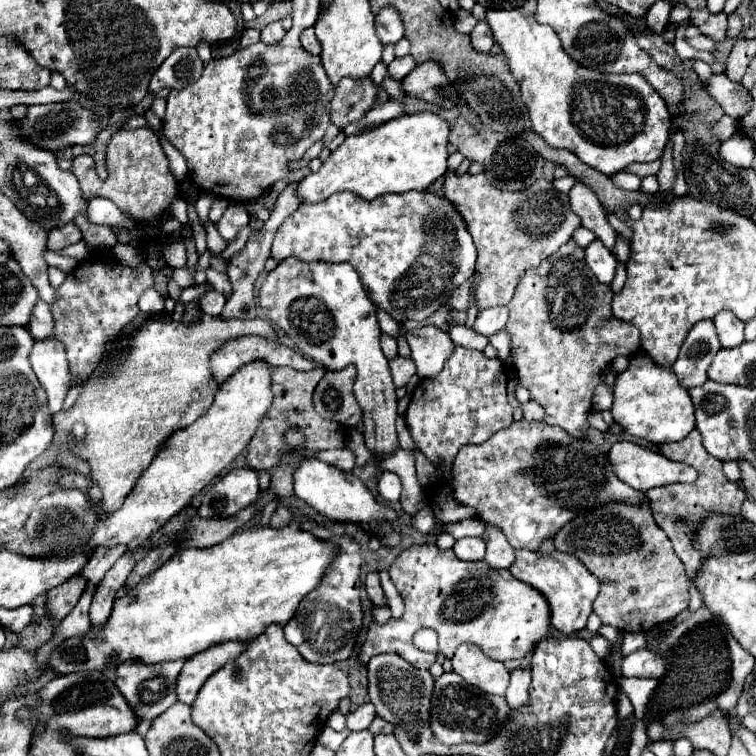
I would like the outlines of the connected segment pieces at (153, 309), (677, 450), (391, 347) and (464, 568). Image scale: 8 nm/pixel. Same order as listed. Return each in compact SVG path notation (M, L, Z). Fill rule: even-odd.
M149 287L139 299L139 309L145 313L159 313L163 309L163 297L153 287Z
M691 431L685 439L681 439L677 443L663 445L661 453L665 457L673 459L673 461L683 461L683 463L689 463L691 467L695 467L697 473L699 473L699 479L693 485L663 485L663 487L657 487L657 489L649 489L645 495L653 503L653 513L655 513L657 525L671 539L671 543L675 547L675 553L679 557L701 557L699 553L693 551L693 545L689 543L689 537L687 537L687 529L677 527L675 519L685 519L689 525L699 525L699 521L703 517L707 517L709 513L739 515L741 513L741 505L745 501L745 491L737 483L731 483L723 475L721 461L717 461L713 455L709 455L705 451L705 447L701 445L701 437L699 437L697 431Z
M381 333L381 349L383 349L387 359L393 359L397 355L397 341L391 335Z
M413 545L409 549L403 549L397 555L395 563L389 569L389 575L405 601L405 613L397 621L389 619L385 625L377 625L377 623L369 625L367 639L359 653L359 663L367 663L373 655L379 655L379 653L399 653L413 667L429 669L437 661L437 655L419 651L413 645L413 635L421 627L429 627L429 629L437 631L439 653L445 655L447 659L453 657L455 649L461 643L473 643L487 657L491 657L495 661L517 661L517 659L527 657L539 641L549 639L551 613L549 613L547 599L535 587L529 587L527 583L511 577L511 573L507 569L493 569L485 561L471 561L471 563L461 561L455 557L455 553L451 549L441 551L437 545Z

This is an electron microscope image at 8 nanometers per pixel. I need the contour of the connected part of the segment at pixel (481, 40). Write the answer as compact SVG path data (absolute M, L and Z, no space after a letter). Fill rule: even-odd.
M479 21L477 27L473 29L473 33L471 33L471 43L473 43L473 47L475 47L477 51L481 51L481 53L489 53L489 51L491 51L495 39L493 39L491 27L485 25L485 21Z

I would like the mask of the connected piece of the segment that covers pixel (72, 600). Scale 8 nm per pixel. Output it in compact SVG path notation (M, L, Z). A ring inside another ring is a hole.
M73 575L63 585L45 593L45 601L55 623L59 623L61 619L65 619L65 615L69 615L69 611L77 605L79 597L83 595L85 587L87 587L87 579L83 575Z

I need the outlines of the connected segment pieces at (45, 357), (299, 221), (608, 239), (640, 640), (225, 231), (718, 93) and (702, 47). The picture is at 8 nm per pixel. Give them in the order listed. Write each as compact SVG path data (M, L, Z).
M57 339L35 341L33 351L31 351L31 365L33 365L33 371L35 371L41 387L47 393L49 411L51 413L61 411L65 395L71 387L65 347Z
M429 191L381 195L373 201L353 193L337 193L315 205L299 205L297 211L279 227L271 249L271 257L277 261L291 255L303 261L323 259L329 263L351 263L371 301L385 309L395 321L423 321L433 315L449 301L453 291L473 275L477 257L471 233L457 207L449 199Z
M577 181L573 185L573 189L569 191L569 199L573 205L573 211L581 217L581 225L589 231L593 231L603 245L613 251L615 245L615 229L609 225L607 215L603 205L599 203L597 195L591 193L591 189L587 185L583 185L581 181Z
M627 633L623 639L623 645L621 645L621 651L623 651L623 655L629 655L629 653L641 649L641 645L645 645L643 633Z
M231 203L227 209L225 209L225 213L223 213L223 217L217 221L217 231L219 231L219 235L227 241L227 245L229 243L233 243L235 239L237 239L237 235L239 235L239 231L243 229L243 227L247 227L249 225L249 215L247 215L247 209L245 209L245 205L243 203Z
M717 73L711 77L709 93L723 107L723 111L733 119L749 113L753 103L749 97L749 91L741 83L731 81L725 73Z
M689 25L687 27L687 33L685 33L685 39L689 41L689 45L697 51L715 51L715 43L711 37L703 35L695 25Z

